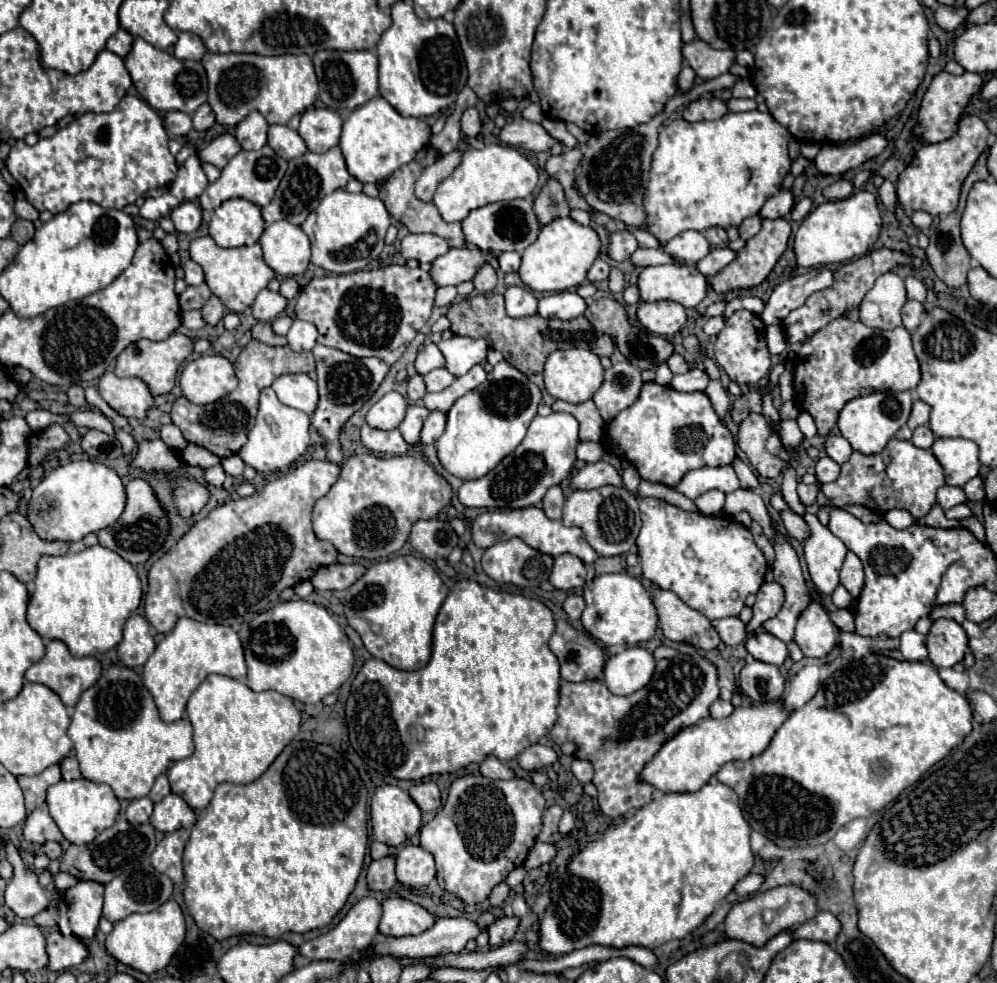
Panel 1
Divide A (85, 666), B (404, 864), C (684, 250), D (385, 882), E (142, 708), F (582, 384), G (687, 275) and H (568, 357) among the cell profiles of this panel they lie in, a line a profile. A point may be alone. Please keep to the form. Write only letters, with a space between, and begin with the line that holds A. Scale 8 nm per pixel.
A
B
C
D
E
F H
G

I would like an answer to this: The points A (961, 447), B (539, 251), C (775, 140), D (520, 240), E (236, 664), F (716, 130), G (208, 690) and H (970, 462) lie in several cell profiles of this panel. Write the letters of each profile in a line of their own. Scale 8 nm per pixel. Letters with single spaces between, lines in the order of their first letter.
A H
B
C F
D
E
G

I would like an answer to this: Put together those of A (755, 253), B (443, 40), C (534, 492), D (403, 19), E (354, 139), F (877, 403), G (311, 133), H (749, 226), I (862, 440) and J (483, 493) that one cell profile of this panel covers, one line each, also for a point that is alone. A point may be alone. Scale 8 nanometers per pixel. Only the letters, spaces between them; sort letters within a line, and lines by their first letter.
A
B D
C J
E
F I
G
H

